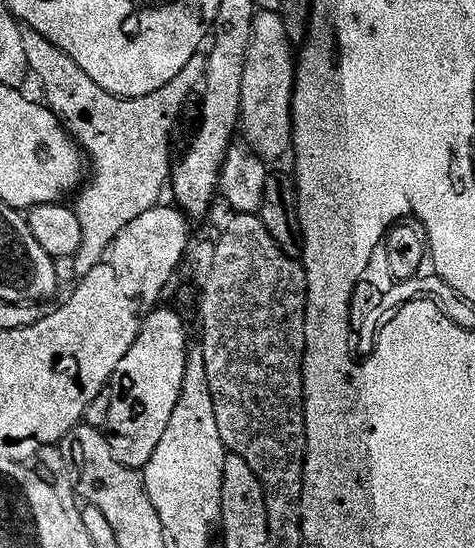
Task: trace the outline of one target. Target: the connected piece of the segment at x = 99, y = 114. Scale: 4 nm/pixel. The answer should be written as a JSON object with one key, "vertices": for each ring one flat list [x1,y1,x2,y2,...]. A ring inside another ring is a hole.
{"vertices":[[28,27,22,28,24,38,24,54,28,54,28,66,30,67,33,79,38,79,42,83,42,88,46,91,45,103,51,112,58,117,66,126,66,131,78,141,79,148,87,157,94,159,94,184,87,183,85,187,77,193,76,211,80,218,80,230,82,231,82,241,77,256,73,257,72,264,78,271,79,277,87,276,101,260,106,257,106,251,114,245,114,239,128,226,128,222,136,222,140,214,148,210,159,207,162,191,167,191,168,181,172,176,172,163,170,164,170,135,174,132,174,123,178,120,178,115,186,108,186,103,190,100,190,95,194,91,197,93,203,87,206,78,206,56,199,54,193,56,160,90,156,90,147,96,137,96,134,100,128,100,124,96,113,96,108,94,60,46,52,46,48,38,36,34,36,30]]}

